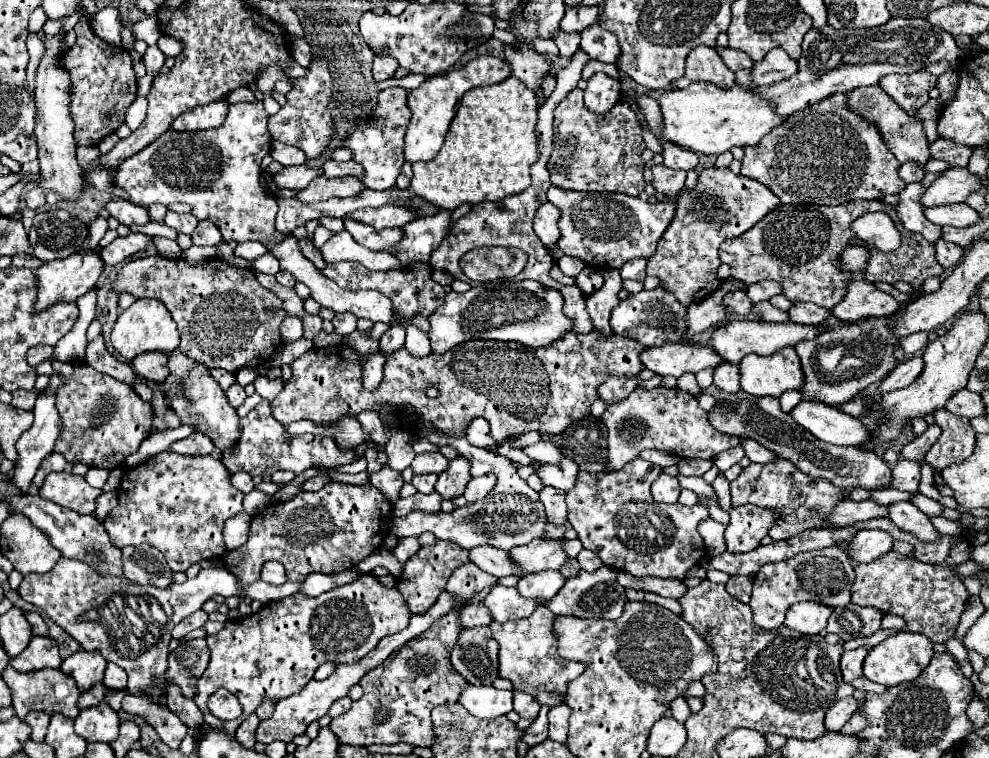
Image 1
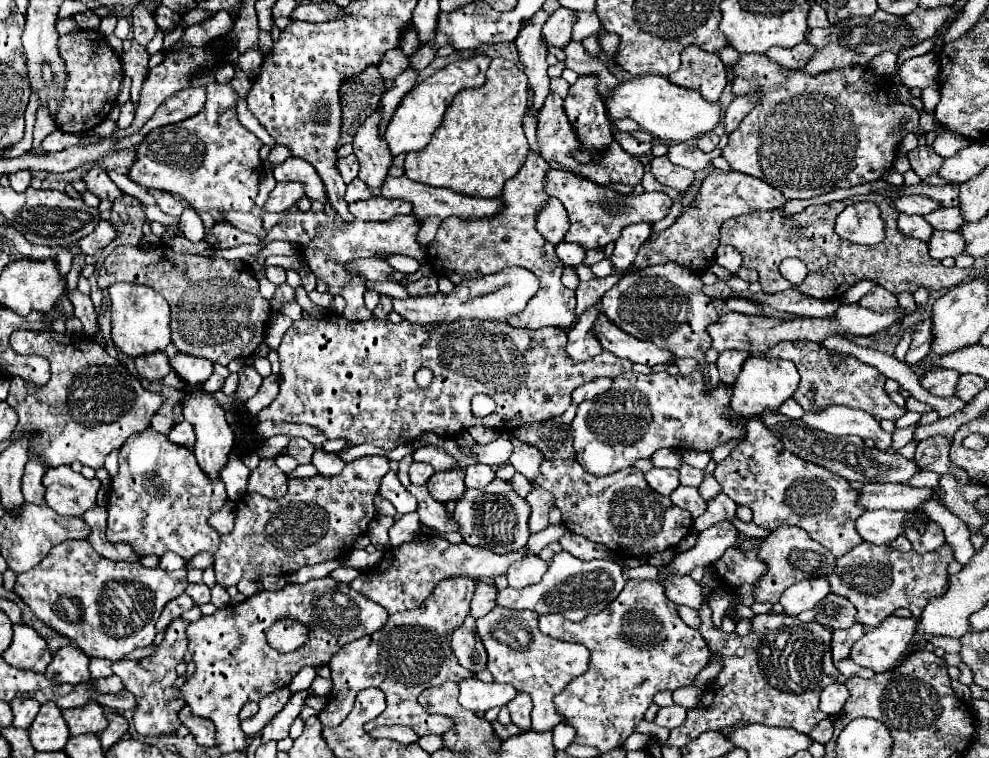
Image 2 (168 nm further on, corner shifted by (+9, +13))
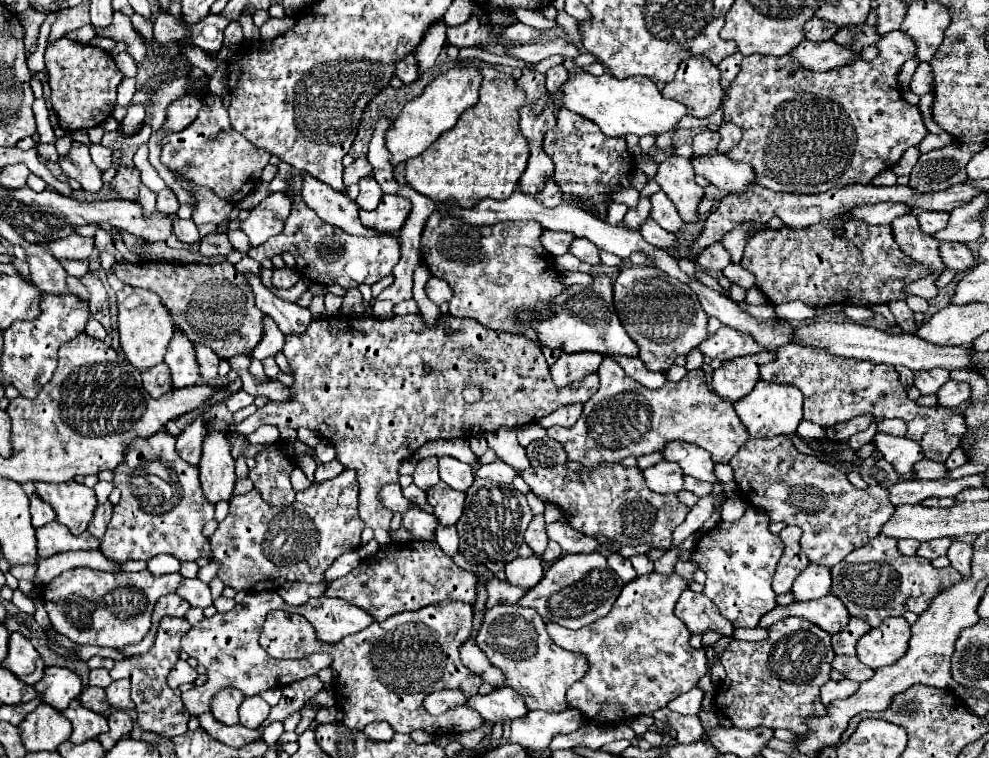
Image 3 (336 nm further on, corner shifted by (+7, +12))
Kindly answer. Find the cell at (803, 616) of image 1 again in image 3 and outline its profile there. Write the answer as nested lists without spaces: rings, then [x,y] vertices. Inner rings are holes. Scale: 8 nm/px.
[[[811,562],[811,566],[807,566],[797,576],[797,580],[793,582],[791,592],[793,592],[795,602],[819,600],[819,598],[827,596],[831,592],[831,574],[829,574],[829,570]]]

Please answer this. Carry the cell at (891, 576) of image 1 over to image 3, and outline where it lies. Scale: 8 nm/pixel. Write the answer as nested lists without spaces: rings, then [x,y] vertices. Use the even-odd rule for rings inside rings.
[[[877,536],[869,544],[853,550],[837,566],[833,566],[831,578],[831,592],[847,606],[849,614],[863,618],[871,628],[877,628],[887,616],[903,616],[907,610],[921,614],[927,610],[937,590],[959,582],[961,574],[953,566],[943,570],[933,568],[929,558],[903,556],[897,548],[897,540]]]

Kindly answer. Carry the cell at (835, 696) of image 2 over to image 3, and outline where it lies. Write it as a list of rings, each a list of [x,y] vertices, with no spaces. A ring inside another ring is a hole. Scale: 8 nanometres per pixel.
[[[829,680],[829,682],[821,688],[821,702],[823,702],[825,706],[829,706],[829,704],[833,704],[835,700],[849,698],[857,688],[859,688],[859,684],[853,682],[853,680],[841,680],[841,682]]]

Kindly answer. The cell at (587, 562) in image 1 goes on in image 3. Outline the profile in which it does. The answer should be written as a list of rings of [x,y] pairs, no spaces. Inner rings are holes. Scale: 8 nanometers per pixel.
[[[565,520],[549,524],[547,536],[549,540],[555,540],[563,548],[563,552],[573,552],[573,554],[591,554],[597,552],[597,548],[601,546],[595,538],[573,530]]]

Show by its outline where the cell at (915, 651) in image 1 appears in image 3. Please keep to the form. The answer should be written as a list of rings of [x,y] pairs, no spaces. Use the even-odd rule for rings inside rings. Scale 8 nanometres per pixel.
[[[885,618],[879,628],[873,628],[857,642],[857,658],[867,668],[881,668],[897,662],[911,638],[905,618]]]

